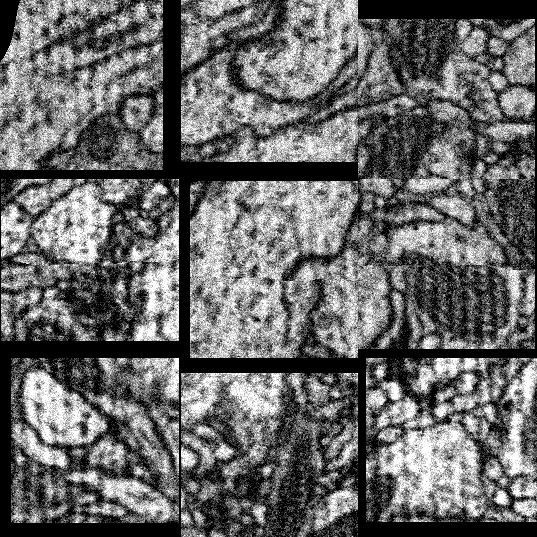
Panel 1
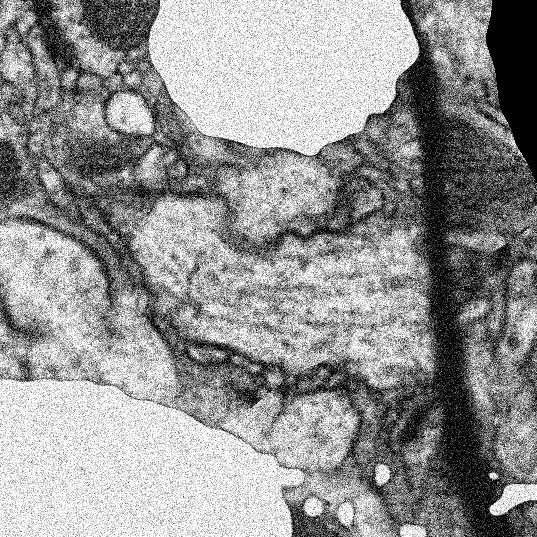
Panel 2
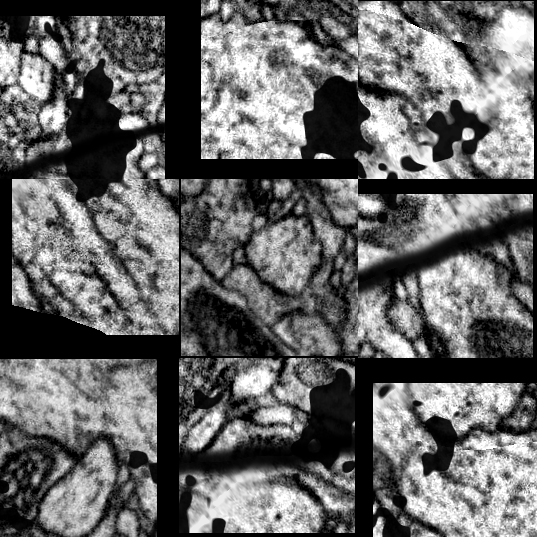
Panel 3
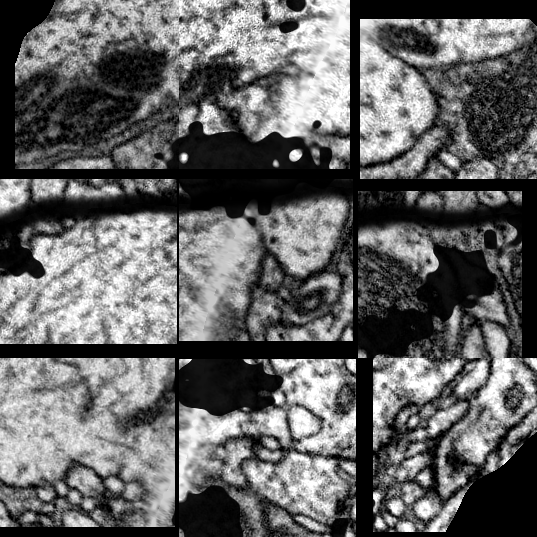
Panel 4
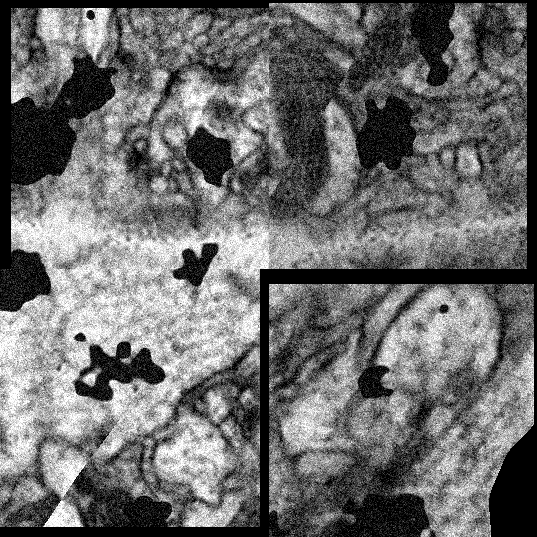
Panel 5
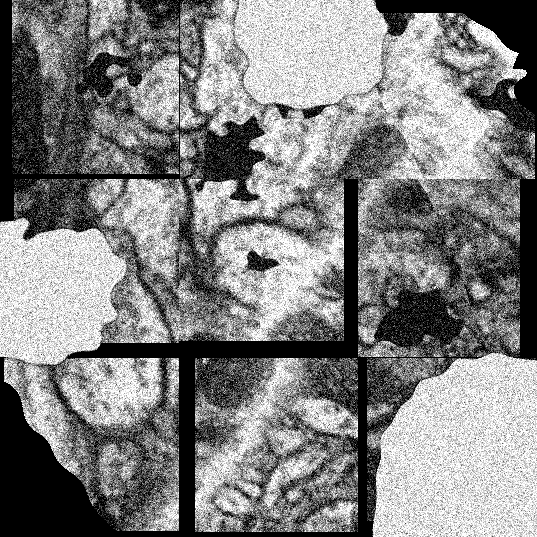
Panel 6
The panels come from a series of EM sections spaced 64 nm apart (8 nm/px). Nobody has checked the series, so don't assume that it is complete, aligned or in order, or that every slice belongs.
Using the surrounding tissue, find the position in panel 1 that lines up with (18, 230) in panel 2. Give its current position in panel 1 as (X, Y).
(355, 30)

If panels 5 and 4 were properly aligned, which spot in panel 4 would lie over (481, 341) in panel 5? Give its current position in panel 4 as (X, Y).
(378, 70)

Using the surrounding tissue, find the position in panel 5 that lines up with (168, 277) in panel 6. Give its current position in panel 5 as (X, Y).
(347, 361)

